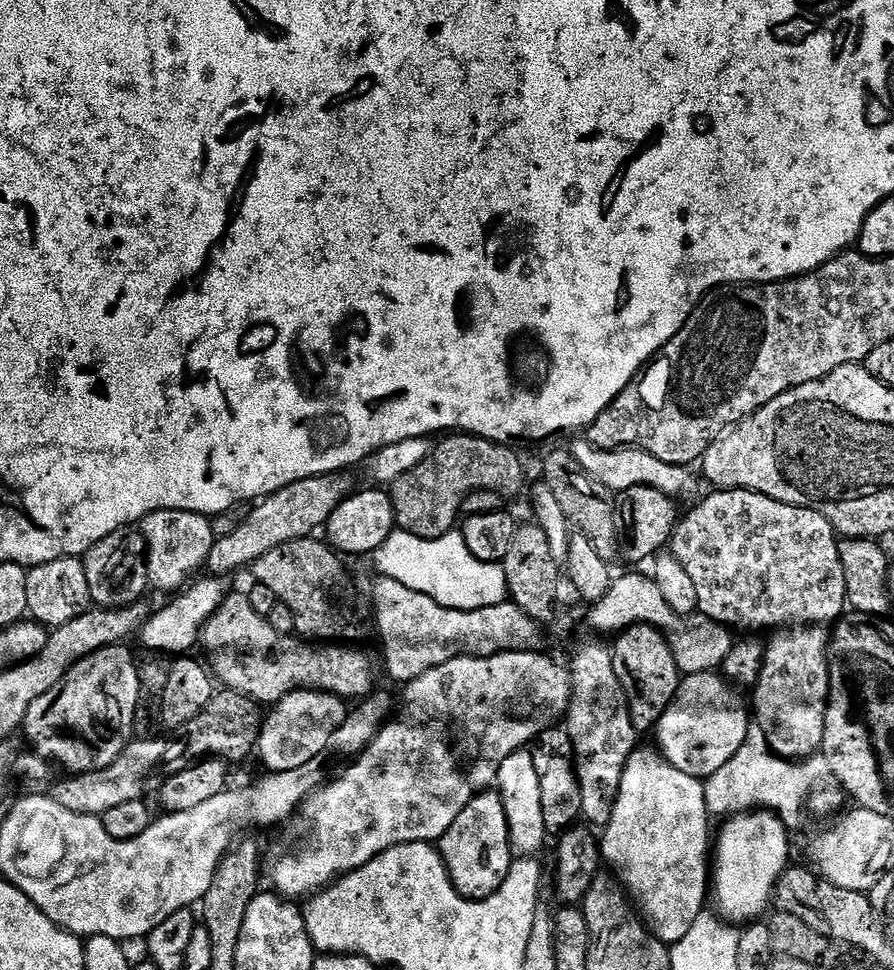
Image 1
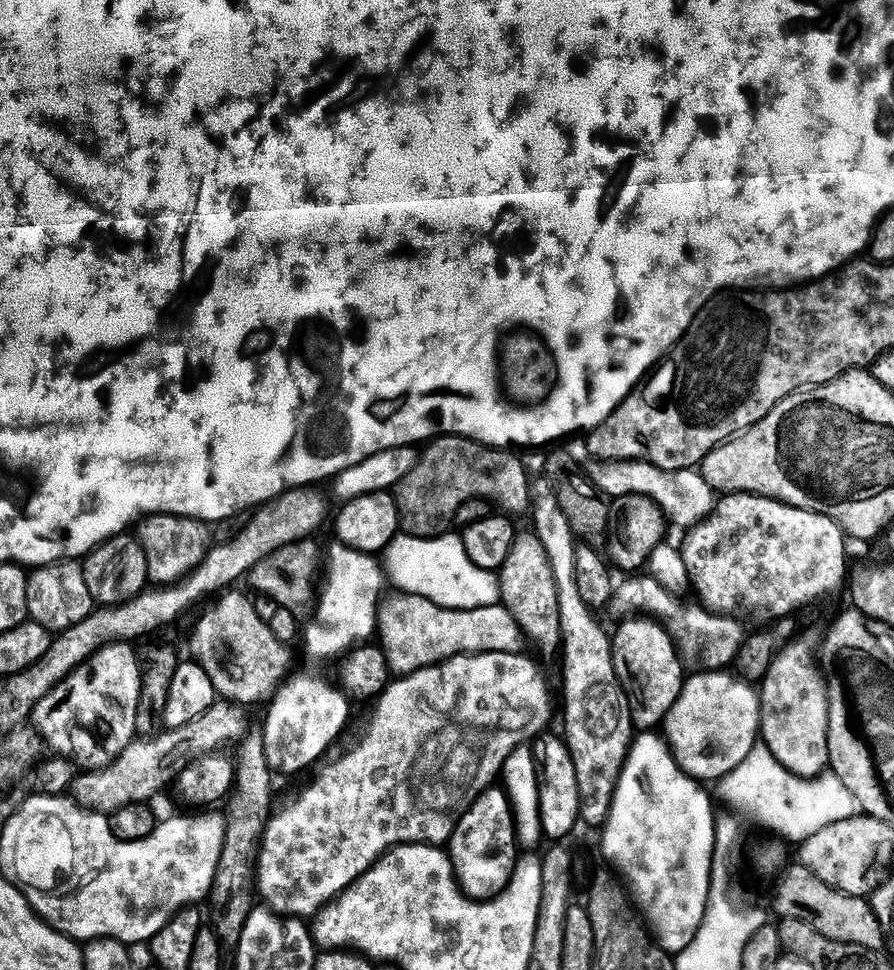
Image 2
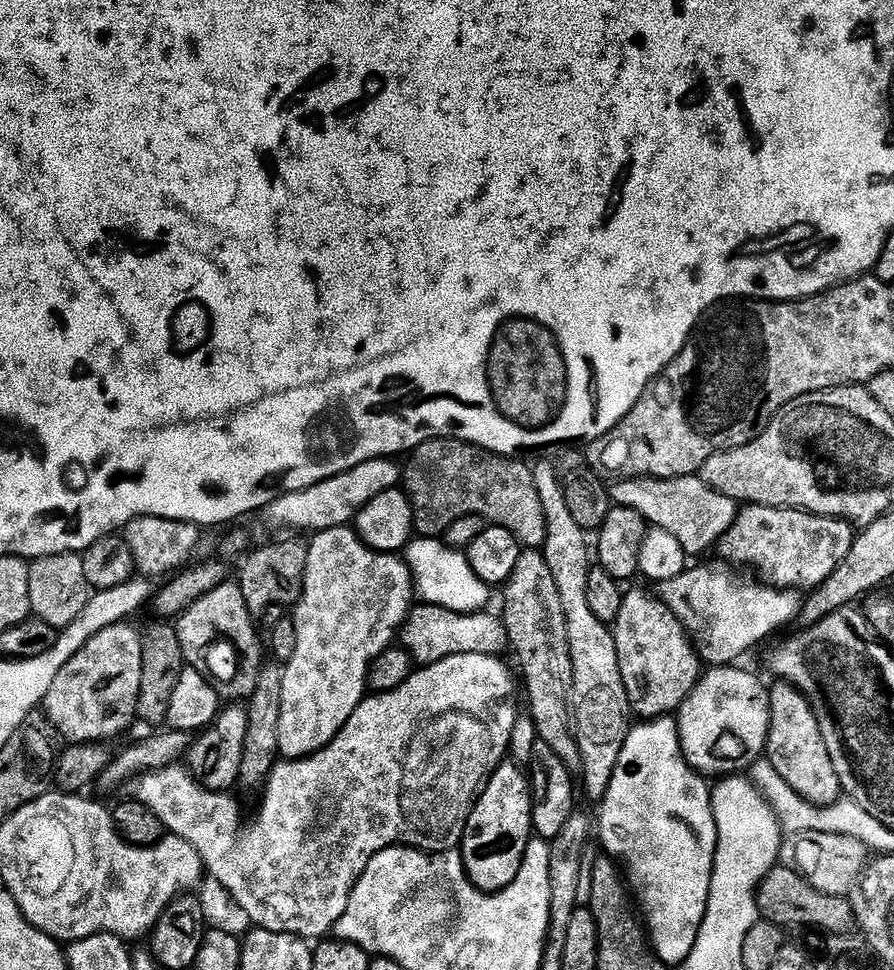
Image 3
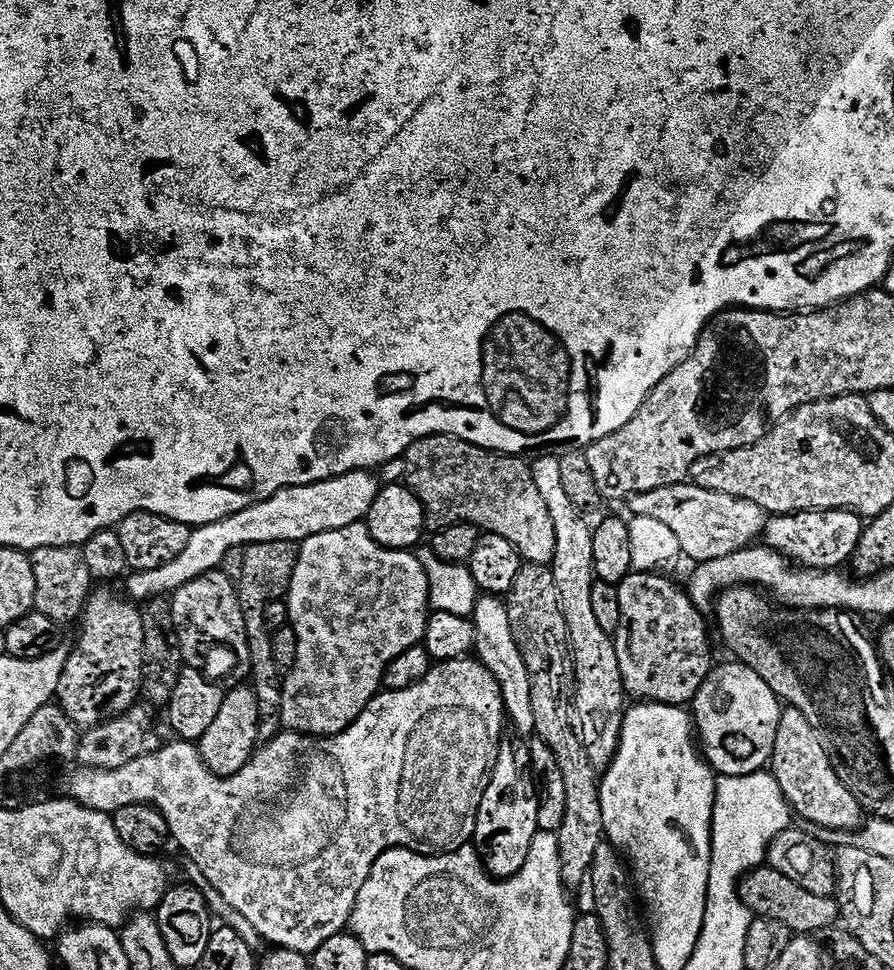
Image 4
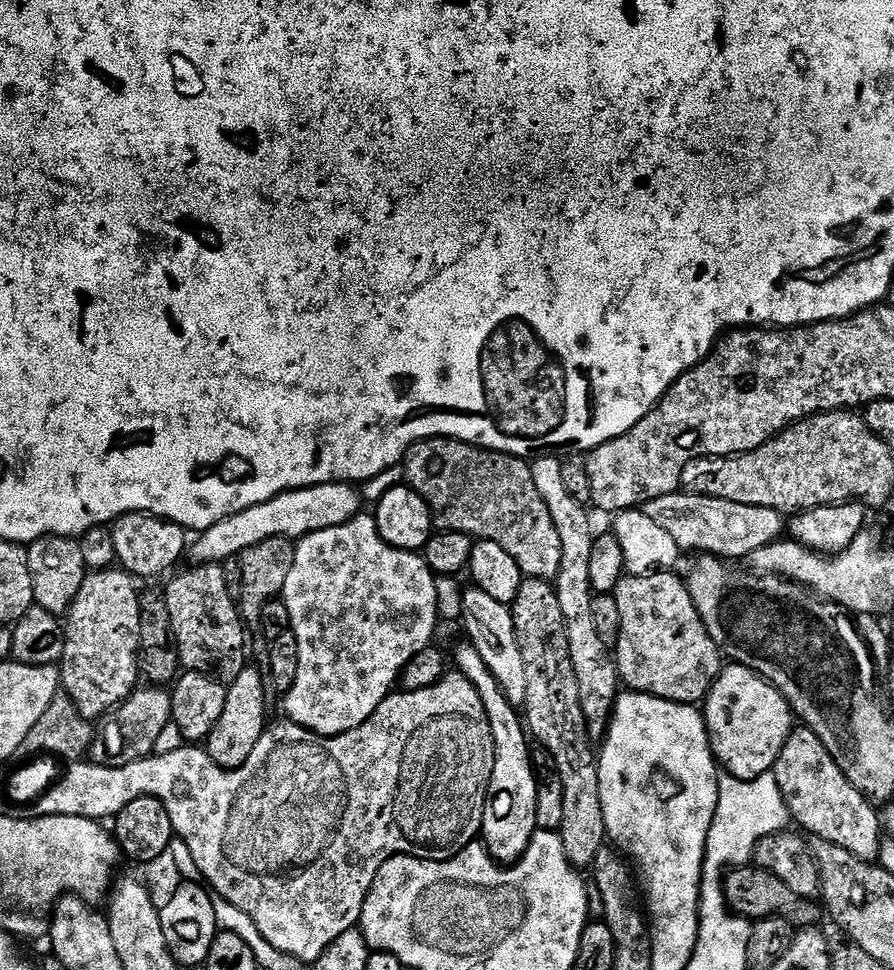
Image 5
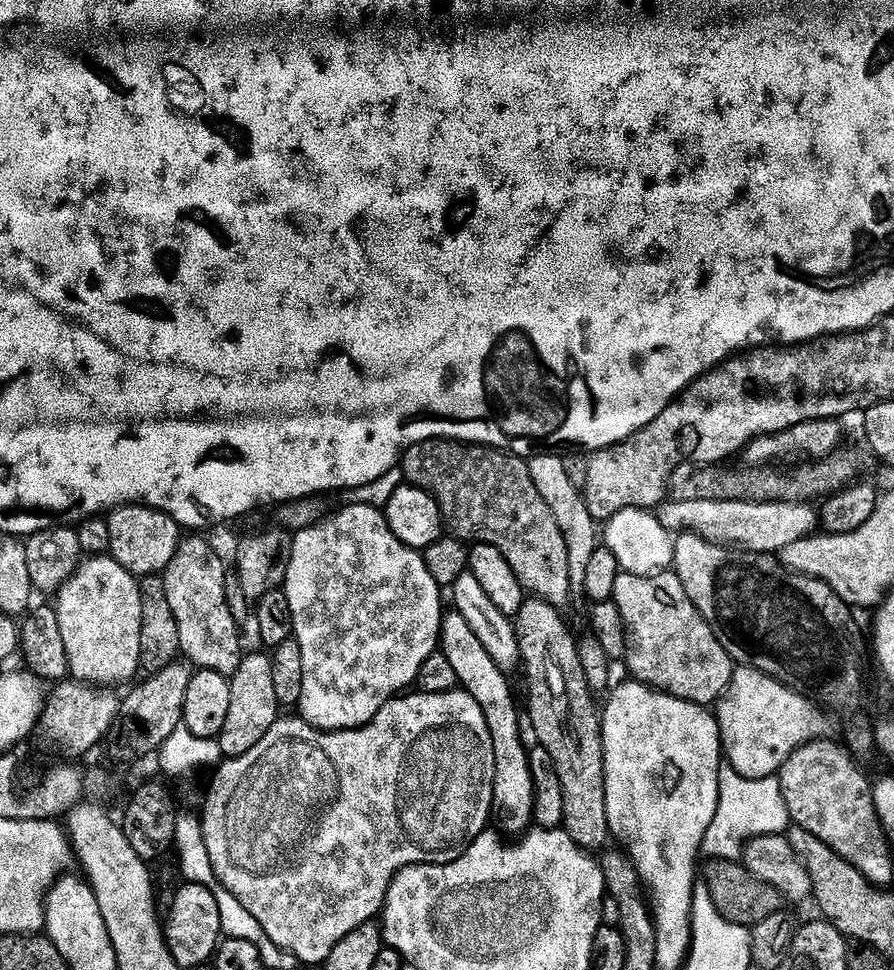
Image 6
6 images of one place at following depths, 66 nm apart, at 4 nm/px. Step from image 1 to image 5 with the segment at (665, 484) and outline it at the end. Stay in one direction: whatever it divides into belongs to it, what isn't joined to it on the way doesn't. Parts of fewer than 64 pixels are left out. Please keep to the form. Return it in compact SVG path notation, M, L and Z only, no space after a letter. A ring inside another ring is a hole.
M683 490L671 492L643 505L643 512L666 530L685 553L696 552L718 556L729 562L740 562L751 557L759 548L775 544L786 532L786 520L773 508L726 502L709 496L691 496Z

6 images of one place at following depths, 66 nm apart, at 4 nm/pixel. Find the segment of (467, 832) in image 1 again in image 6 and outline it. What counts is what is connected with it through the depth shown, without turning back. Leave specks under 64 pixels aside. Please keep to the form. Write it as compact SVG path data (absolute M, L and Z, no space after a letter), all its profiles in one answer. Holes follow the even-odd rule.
M452 610L449 612L449 616L447 613L440 621L439 651L444 652L447 661L454 666L459 687L463 691L468 692L470 698L474 698L474 702L478 702L478 706L482 706L482 714L486 714L486 726L490 726L490 738L494 742L494 766L496 767L496 773L494 774L491 819L501 833L527 833L530 825L533 823L534 782L532 781L532 770L534 764L533 761L528 761L528 752L524 749L523 738L520 737L521 709L520 712L516 709L516 700L512 697L511 686L508 685L509 677L494 662L494 658L490 658L490 654L486 654L486 646L482 646L482 642L478 642L478 634L474 634L474 630L470 630L470 622L466 622L466 618L462 618L462 614L458 611Z

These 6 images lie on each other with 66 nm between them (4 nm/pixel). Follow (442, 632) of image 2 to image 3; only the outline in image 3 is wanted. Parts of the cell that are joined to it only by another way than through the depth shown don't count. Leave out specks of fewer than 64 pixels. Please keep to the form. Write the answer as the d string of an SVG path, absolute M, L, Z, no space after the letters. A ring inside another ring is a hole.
M417 603L408 613L408 620L402 629L402 647L412 656L417 665L433 664L442 662L442 658L450 658L454 654L486 654L497 655L501 650L509 647L508 632L504 629L503 619L499 615L491 616L491 611L481 610L478 612L455 612L446 610L442 606L433 604Z

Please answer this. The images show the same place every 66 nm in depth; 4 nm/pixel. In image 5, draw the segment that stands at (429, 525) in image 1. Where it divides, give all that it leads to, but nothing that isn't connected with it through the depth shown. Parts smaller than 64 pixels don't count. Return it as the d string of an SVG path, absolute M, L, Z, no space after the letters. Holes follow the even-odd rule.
M431 436L429 440L419 440L418 443L411 444L407 452L404 453L402 463L407 487L413 488L428 503L428 509L432 512L433 525L439 531L461 532L476 540L498 542L498 546L504 547L510 554L510 558L514 558L514 562L518 562L518 566L524 572L525 577L534 580L555 581L558 570L562 566L562 538L558 538L558 530L554 526L554 518L550 518L550 510L546 510L546 502L542 498L542 494L538 494L538 486L534 486L532 466L525 457L511 456L505 452L492 452L489 448L480 448L477 444L467 444L447 436Z

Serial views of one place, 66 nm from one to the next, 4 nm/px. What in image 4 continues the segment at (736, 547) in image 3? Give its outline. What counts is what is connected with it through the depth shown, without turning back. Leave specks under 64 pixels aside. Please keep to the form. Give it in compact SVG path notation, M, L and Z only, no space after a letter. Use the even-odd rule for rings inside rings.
M834 510L833 512L794 512L791 516L772 516L764 525L762 533L762 540L767 547L773 548L775 552L780 553L781 556L787 558L793 565L799 566L805 570L836 570L841 566L839 564L847 565L852 559L852 555L856 553L856 547L860 541L860 535L864 533L865 521L861 517L854 515L852 512L843 512L842 510Z

